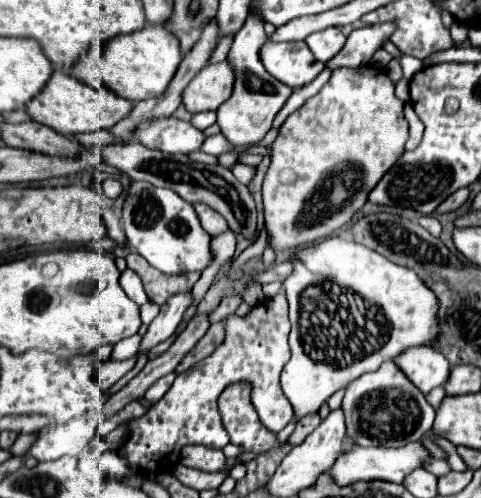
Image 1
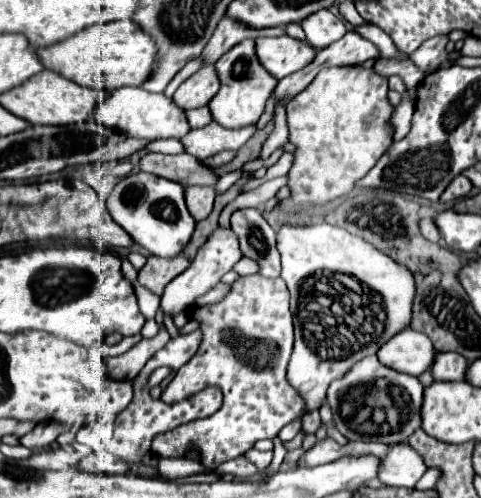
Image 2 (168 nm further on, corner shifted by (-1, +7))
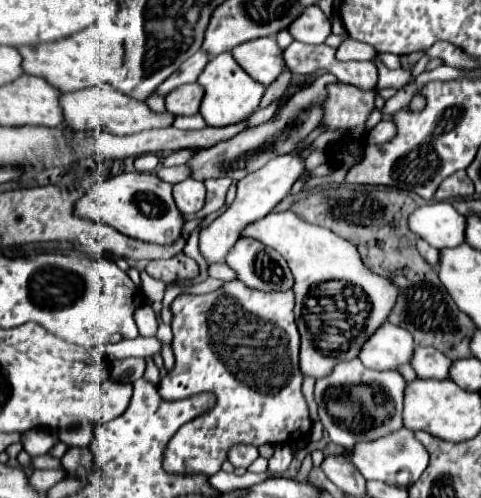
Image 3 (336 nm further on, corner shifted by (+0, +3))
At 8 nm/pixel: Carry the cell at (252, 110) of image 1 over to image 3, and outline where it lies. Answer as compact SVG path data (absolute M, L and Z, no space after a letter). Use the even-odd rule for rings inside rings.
M221 53L213 57L209 65L203 69L197 83L205 89L205 97L199 113L203 115L209 127L227 127L245 121L245 117L251 117L259 109L259 101L265 93L265 85L249 77L231 53Z

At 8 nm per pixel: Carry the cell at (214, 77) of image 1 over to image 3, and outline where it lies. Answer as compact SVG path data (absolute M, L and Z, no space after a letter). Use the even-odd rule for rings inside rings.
M187 83L173 89L165 97L165 107L173 115L195 115L199 113L199 105L205 97L205 89L199 83Z

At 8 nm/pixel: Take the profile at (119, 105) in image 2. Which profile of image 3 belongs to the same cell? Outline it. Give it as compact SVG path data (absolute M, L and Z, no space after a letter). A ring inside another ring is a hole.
M101 85L101 87L89 87L89 89L81 89L81 91L73 91L73 93L63 93L61 95L61 107L65 109L65 119L71 125L71 129L75 131L105 131L111 135L135 135L141 131L149 131L149 129L165 129L171 127L175 121L175 115L169 111L163 113L155 113L147 107L145 101L137 101L129 95L125 95L123 91L111 87L111 85Z

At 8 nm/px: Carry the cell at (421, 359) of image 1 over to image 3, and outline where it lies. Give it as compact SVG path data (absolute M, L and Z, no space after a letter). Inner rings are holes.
M393 323L381 325L377 333L365 343L365 349L361 349L359 359L365 367L387 371L387 369L399 369L401 365L409 365L413 359L415 341L413 335Z

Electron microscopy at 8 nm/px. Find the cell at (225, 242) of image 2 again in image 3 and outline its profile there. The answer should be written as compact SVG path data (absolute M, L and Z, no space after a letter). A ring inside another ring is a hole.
M287 153L287 155L279 155L279 157L271 159L259 171L249 173L247 177L237 181L237 197L235 197L235 201L215 221L211 221L211 225L207 225L199 235L199 251L201 251L203 259L207 261L207 265L225 263L229 251L233 249L233 245L241 237L241 231L247 225L255 223L257 219L263 219L265 215L269 215L273 211L273 207L279 201L283 201L283 197L289 193L289 189L293 187L293 183L301 175L301 171L303 171L303 159L297 157L297 155Z

